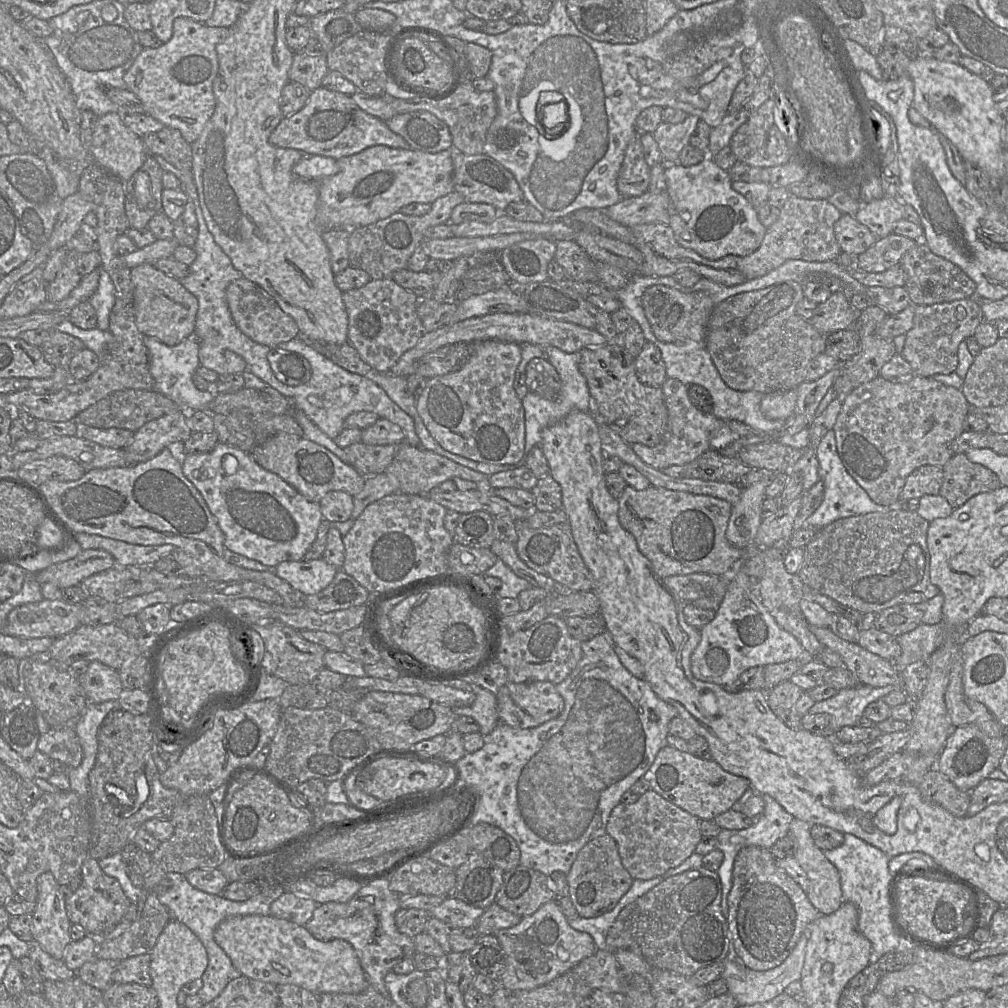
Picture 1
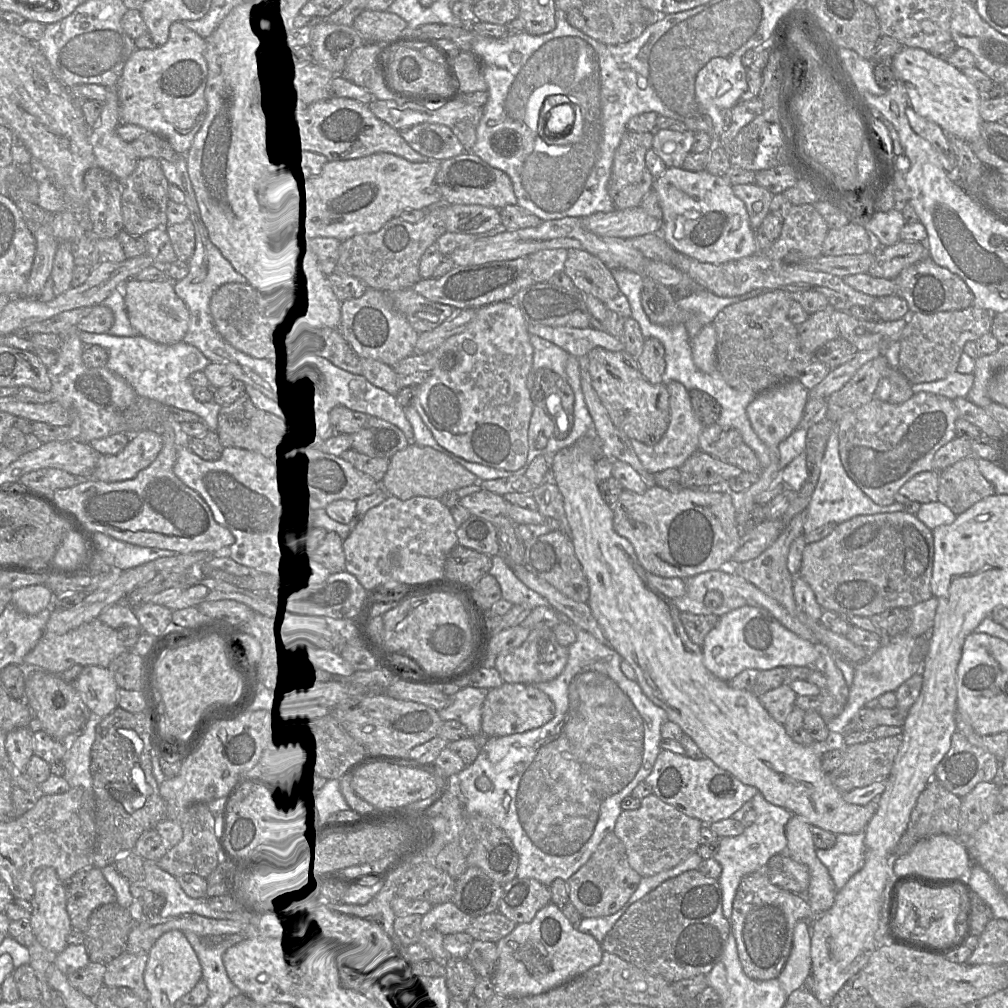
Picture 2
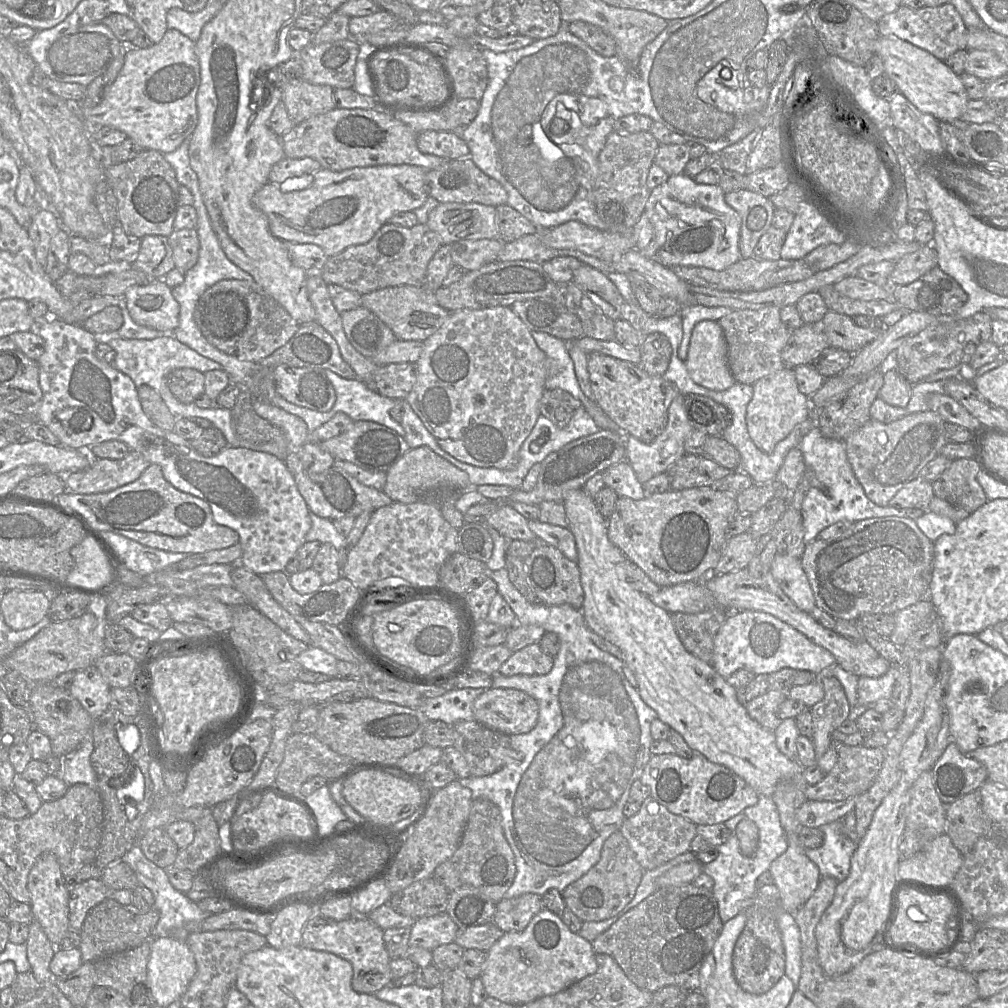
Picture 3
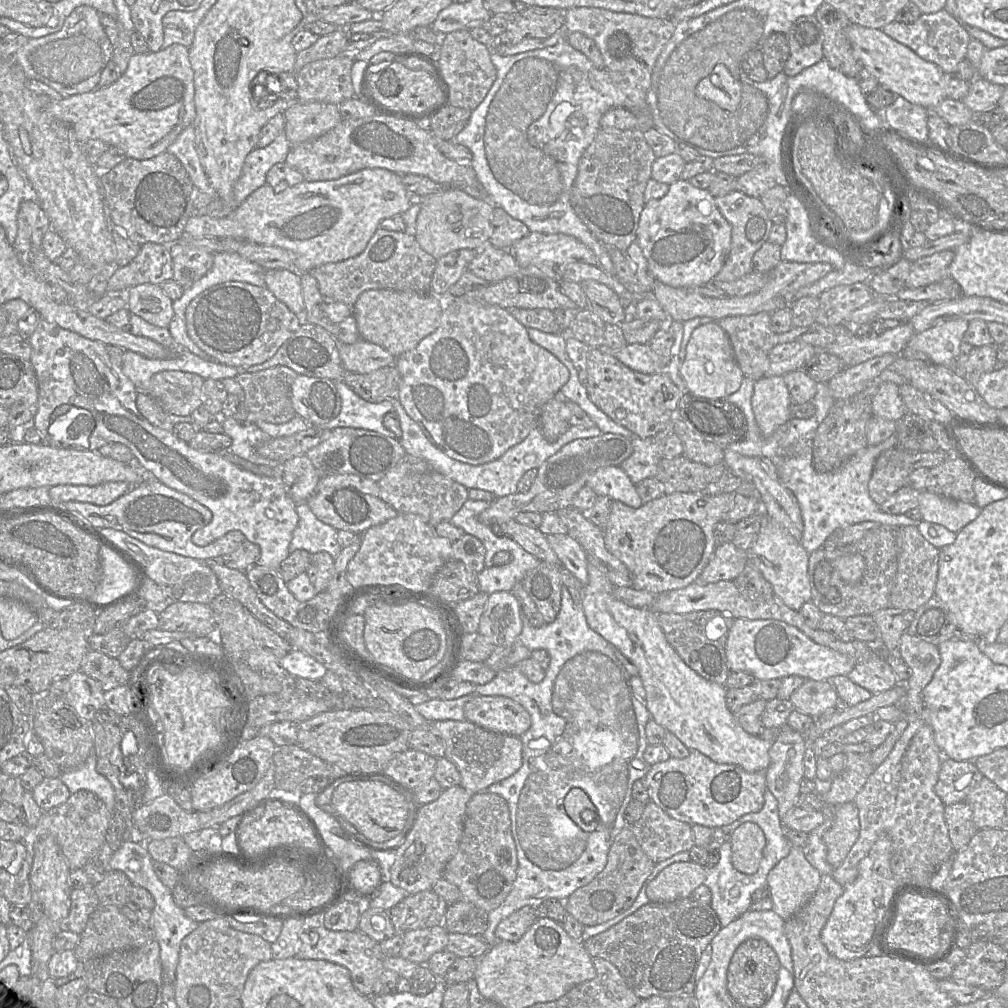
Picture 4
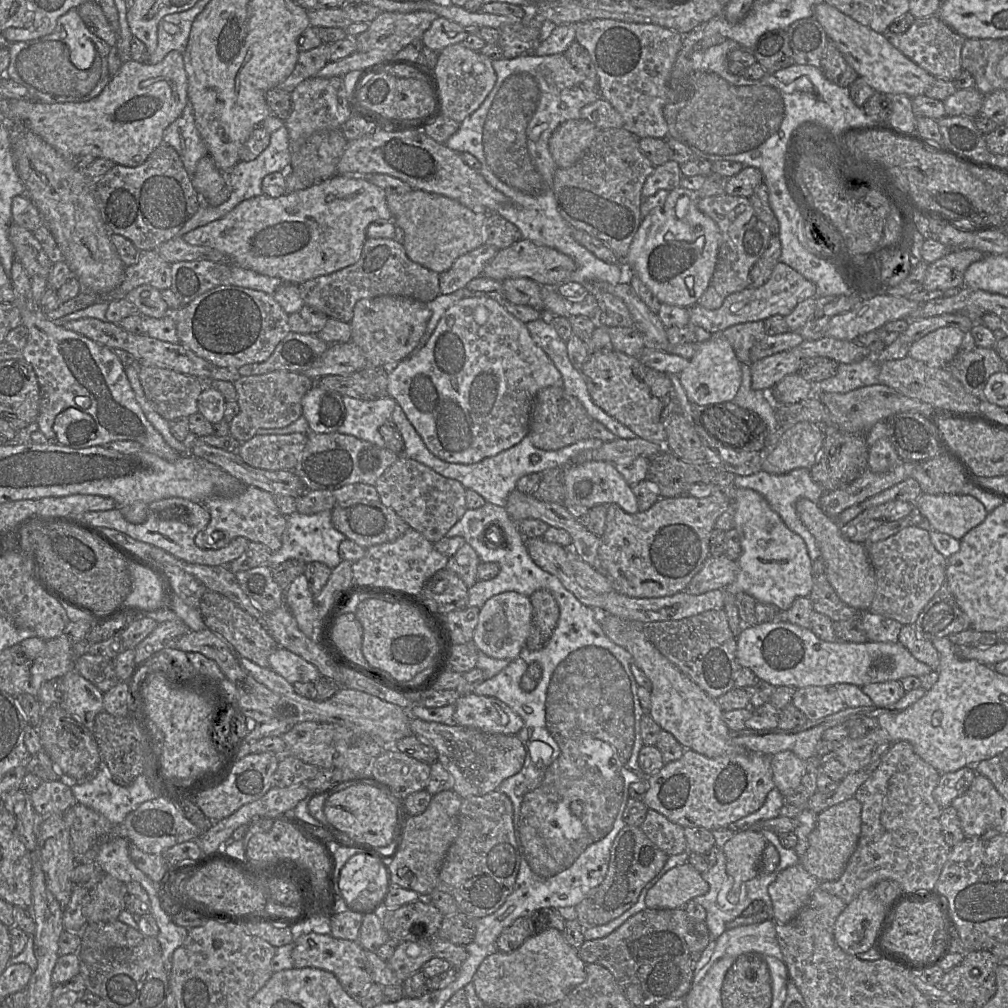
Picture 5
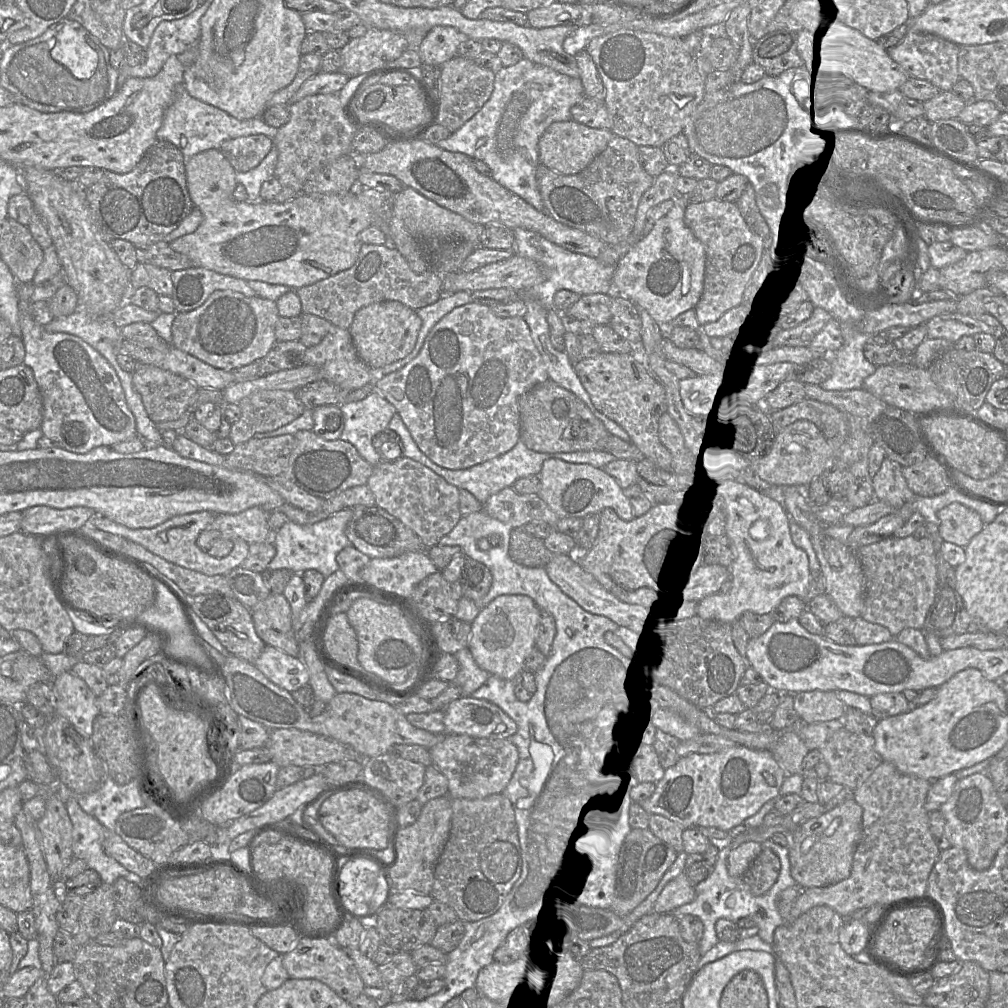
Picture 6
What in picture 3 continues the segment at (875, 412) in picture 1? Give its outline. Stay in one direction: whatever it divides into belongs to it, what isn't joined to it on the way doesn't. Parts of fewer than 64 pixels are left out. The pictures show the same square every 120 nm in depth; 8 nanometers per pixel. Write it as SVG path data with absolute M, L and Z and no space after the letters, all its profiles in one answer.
M931 410L909 414L891 423L882 423L871 418L845 440L848 461L866 496L873 503L881 507L889 506L890 500L900 489L919 477L920 471L948 443L945 423L938 413Z

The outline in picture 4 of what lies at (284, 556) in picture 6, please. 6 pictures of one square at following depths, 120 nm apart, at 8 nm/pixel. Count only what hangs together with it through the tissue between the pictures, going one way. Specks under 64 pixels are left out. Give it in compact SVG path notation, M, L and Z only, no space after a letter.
M307 503L297 506L299 522L295 528L289 545L289 552L306 550L311 555L327 552L335 560L341 552L334 527L320 521L311 511Z

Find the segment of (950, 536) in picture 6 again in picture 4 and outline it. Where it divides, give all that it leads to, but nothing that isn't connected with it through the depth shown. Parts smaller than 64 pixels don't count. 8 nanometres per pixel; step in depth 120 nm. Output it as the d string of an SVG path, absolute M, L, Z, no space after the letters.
M927 490L921 491L918 508L923 521L940 524L955 533L975 520L981 512L976 504L945 498Z

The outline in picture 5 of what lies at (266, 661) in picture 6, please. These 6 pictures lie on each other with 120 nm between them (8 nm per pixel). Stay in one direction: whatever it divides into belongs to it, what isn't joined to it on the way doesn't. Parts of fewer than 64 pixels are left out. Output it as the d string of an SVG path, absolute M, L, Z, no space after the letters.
M279 647L272 653L268 660L269 667L291 684L296 682L315 683L321 677L313 664L283 647Z

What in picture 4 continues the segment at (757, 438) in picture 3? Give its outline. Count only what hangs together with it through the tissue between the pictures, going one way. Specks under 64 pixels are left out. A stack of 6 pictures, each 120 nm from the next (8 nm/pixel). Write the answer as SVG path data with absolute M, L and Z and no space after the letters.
M765 376L756 380L751 405L763 437L771 436L792 419L793 404L783 376Z

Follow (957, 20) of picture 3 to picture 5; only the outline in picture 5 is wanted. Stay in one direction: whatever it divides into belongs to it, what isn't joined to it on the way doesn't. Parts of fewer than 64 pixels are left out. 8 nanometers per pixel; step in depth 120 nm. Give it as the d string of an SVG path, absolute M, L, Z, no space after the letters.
M938 15L915 19L904 33L886 35L895 48L935 78L954 81L963 70L961 52L966 38L945 24Z

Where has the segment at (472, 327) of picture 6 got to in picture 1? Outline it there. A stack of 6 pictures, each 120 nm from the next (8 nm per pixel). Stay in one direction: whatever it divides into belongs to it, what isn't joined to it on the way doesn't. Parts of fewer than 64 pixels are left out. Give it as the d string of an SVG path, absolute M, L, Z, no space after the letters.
M499 340L469 344L473 344L473 353L462 368L428 380L417 399L417 412L443 449L476 462L515 464L523 457L525 448L524 408L514 389L515 373L521 361L521 346Z

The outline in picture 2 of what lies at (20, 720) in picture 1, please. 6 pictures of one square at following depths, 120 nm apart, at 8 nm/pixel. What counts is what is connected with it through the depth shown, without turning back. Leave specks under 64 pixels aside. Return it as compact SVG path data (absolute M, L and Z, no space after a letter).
M21 727L6 735L6 750L14 773L25 774L27 764L33 755L33 731Z

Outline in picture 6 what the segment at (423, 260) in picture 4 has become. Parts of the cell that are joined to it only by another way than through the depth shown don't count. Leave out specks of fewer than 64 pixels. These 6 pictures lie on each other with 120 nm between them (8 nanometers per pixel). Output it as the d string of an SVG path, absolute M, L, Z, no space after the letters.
M364 243L350 268L294 290L300 298L302 313L322 317L334 326L345 329L351 326L356 312L369 304L394 300L416 311L436 302L443 295L441 274L414 271L393 246Z

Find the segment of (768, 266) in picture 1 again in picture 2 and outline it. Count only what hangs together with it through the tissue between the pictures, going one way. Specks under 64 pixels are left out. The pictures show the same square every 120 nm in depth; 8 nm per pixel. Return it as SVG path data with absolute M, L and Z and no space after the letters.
M813 204L792 205L779 238L761 253L775 260L783 260L791 251L798 251L806 258L820 256L829 230Z

